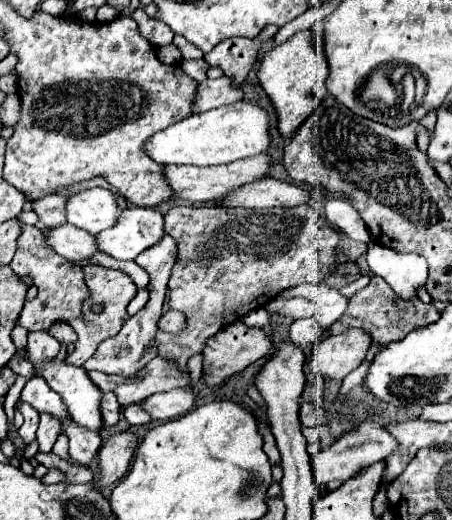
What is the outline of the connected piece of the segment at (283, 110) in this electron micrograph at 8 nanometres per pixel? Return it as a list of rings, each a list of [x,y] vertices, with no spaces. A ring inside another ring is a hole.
[[[300,31],[294,37],[290,37],[284,45],[274,47],[268,51],[256,71],[258,83],[264,89],[264,93],[270,97],[276,119],[278,119],[278,131],[284,139],[290,139],[296,129],[302,125],[306,117],[310,117],[316,107],[326,97],[326,77],[328,77],[328,63],[326,57],[322,57],[314,43],[312,43],[312,31]]]

